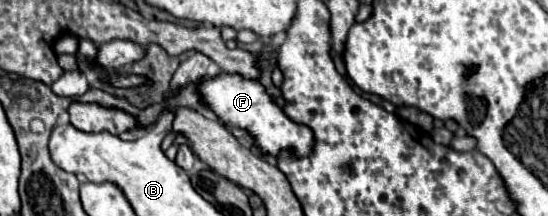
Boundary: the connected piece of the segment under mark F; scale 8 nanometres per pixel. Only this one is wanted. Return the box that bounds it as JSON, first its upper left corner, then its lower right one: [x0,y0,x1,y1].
[197,71,315,159]

